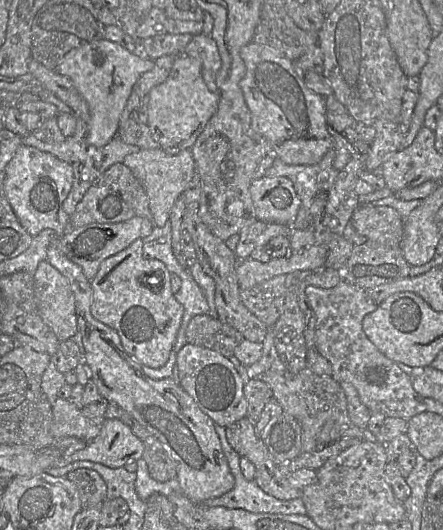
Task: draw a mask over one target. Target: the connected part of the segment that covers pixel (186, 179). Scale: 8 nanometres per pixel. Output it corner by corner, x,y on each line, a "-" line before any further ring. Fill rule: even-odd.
160,148
140,149
137,153
127,155
122,163
131,170
145,189
153,225
158,228
163,227
169,219
170,211
176,200
196,177
191,150
186,149
176,155
169,155

